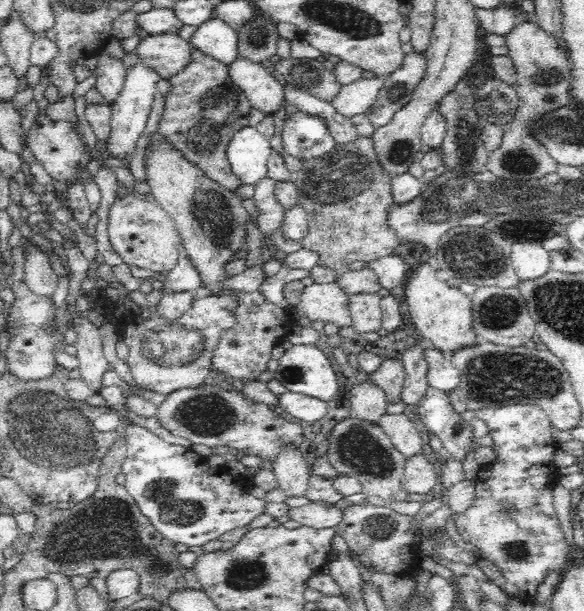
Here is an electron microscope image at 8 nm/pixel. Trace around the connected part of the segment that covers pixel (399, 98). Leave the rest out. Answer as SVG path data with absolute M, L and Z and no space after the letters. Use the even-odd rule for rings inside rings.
M411 52L407 54L403 66L386 77L376 101L366 112L374 128L390 124L394 114L408 104L424 76L424 70L426 55Z

